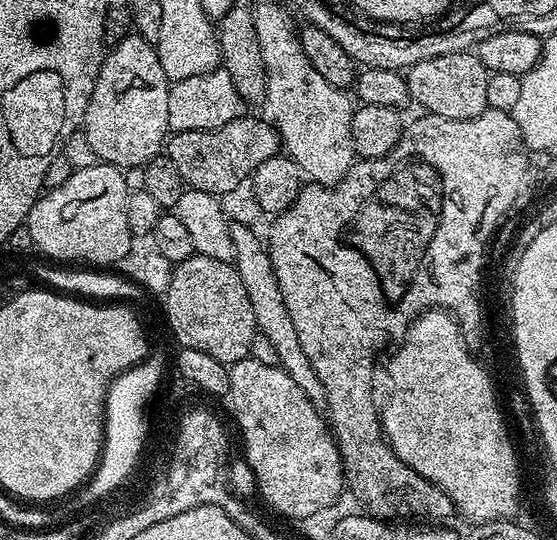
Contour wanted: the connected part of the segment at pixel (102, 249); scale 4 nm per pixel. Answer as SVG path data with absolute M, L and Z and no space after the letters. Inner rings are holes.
M99 162L89 169L74 170L62 186L47 189L32 212L31 228L36 242L57 260L61 257L69 262L81 260L84 266L119 265L134 239L126 222L130 185L124 176L114 165Z

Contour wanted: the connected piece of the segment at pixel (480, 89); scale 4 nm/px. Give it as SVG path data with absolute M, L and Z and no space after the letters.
M469 50L458 54L442 54L434 58L426 58L426 62L418 62L407 69L408 94L411 103L421 104L423 111L429 116L441 116L451 120L473 120L487 112L486 82L489 70L482 66L475 51Z

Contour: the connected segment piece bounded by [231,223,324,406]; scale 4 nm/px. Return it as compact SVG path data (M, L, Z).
M244 224L231 225L234 238L236 258L234 267L238 278L242 278L242 286L246 286L246 294L250 294L250 302L254 306L256 330L259 335L270 338L275 352L280 359L279 366L288 372L298 386L302 386L302 394L310 398L310 402L317 406L324 404L324 387L314 374L314 366L310 366L310 358L302 351L302 344L298 342L298 332L294 330L294 322L290 322L290 314L286 310L286 302L282 302L282 290L278 290L278 278L274 274L274 266L268 257L268 250L263 239L260 240Z

